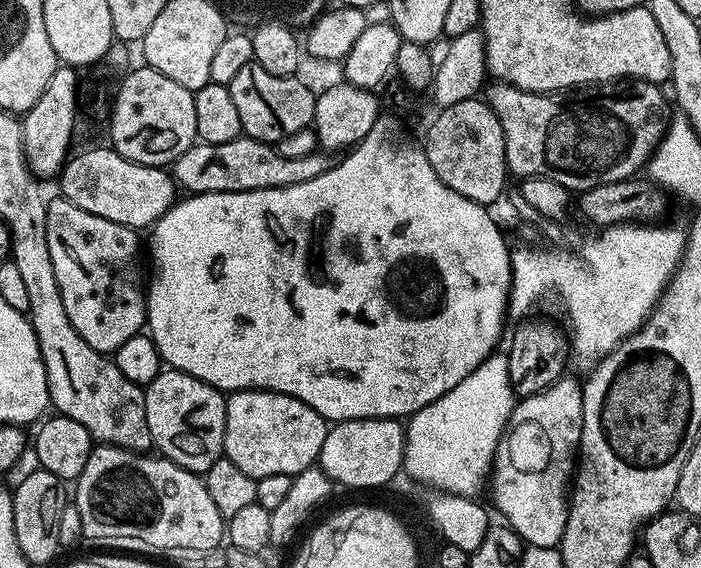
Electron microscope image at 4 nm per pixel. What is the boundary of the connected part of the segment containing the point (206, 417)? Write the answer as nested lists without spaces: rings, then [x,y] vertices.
[[[168,368],[167,370],[160,371],[160,373],[154,378],[154,382],[147,384],[144,388],[144,397],[146,398],[146,426],[150,426],[152,442],[158,449],[159,455],[165,456],[168,460],[173,460],[178,466],[182,466],[186,470],[190,470],[197,474],[208,472],[210,466],[214,466],[214,462],[221,460],[224,456],[224,435],[226,434],[226,396],[219,388],[210,386],[206,382],[202,382],[190,374],[179,372],[177,368]]]

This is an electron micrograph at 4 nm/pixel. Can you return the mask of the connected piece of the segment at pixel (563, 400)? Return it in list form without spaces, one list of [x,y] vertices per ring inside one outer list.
[[[561,378],[552,387],[533,396],[525,396],[508,416],[506,431],[497,444],[493,458],[490,490],[492,500],[501,512],[503,523],[513,528],[525,545],[555,549],[566,530],[570,481],[574,476],[574,461],[578,456],[582,422],[584,421],[584,389],[581,381]]]

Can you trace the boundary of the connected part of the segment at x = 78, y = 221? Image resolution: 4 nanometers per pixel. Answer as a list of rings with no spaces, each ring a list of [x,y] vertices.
[[[63,198],[48,200],[48,213],[46,214],[46,242],[50,246],[50,262],[54,262],[54,278],[58,278],[58,290],[62,294],[62,306],[66,306],[66,314],[70,318],[70,326],[94,346],[94,350],[105,354],[115,354],[122,342],[129,338],[141,335],[146,324],[146,284],[140,281],[140,260],[136,255],[140,252],[140,244],[136,241],[137,233],[131,228],[122,226],[118,222],[110,222],[106,218],[98,218],[98,214],[86,214],[86,210],[78,210],[69,200]]]

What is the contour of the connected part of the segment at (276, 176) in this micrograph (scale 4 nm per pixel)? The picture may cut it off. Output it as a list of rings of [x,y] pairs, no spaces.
[[[246,135],[230,142],[206,144],[197,142],[186,150],[171,165],[172,179],[185,193],[202,192],[249,192],[250,190],[266,190],[267,188],[285,188],[298,186],[298,182],[310,182],[310,178],[318,178],[318,174],[326,174],[334,160],[327,151],[315,150],[304,157],[283,157],[271,144],[264,144]]]

